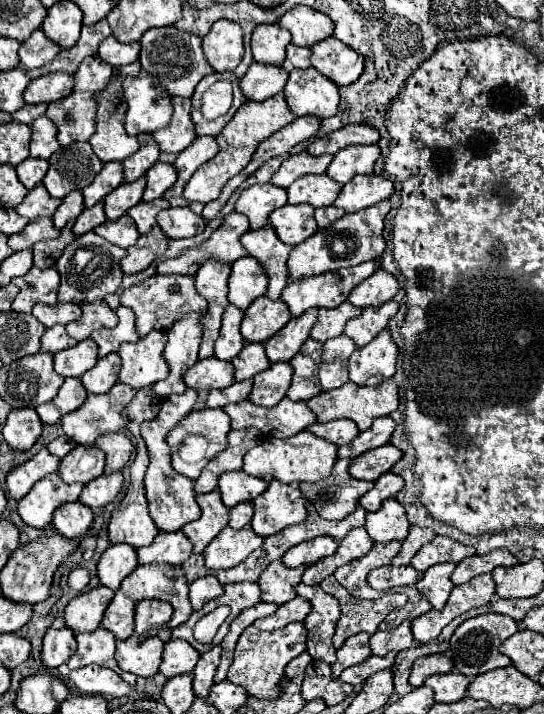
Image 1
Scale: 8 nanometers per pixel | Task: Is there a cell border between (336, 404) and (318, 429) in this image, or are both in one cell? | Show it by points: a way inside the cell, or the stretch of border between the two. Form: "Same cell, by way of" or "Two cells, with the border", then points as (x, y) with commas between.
Two cells, with the border (316, 422), (328, 423), (329, 421), (334, 421), (337, 419), (350, 419), (358, 425), (360, 432)

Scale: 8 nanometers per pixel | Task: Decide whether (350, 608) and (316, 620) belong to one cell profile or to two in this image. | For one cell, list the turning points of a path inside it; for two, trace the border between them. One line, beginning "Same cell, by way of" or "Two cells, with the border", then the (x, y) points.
Two cells, with the border (320, 585), (323, 591), (333, 595), (341, 606), (341, 616), (337, 621), (335, 634), (332, 638), (336, 650)

